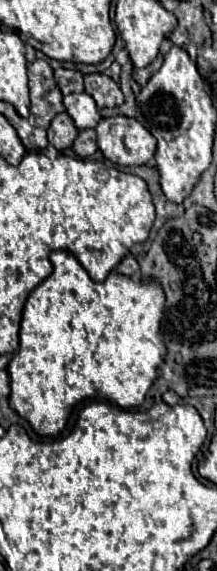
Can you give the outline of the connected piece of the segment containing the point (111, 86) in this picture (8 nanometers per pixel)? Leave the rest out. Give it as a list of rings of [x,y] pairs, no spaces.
[[[90,73],[90,75],[86,75],[84,77],[84,87],[86,87],[86,93],[94,97],[94,101],[96,101],[96,105],[100,109],[116,107],[116,105],[124,103],[124,95],[122,95],[118,83],[112,81],[104,73]]]

